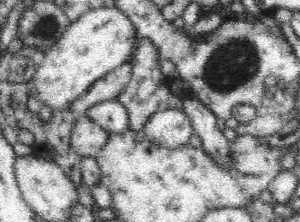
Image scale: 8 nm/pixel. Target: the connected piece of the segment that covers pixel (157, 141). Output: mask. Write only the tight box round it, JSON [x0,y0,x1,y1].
[143,109,194,149]

